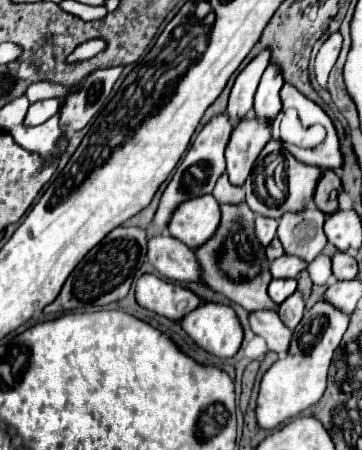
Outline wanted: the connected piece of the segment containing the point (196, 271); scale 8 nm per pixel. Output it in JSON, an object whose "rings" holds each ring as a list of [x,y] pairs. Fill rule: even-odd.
{"rings":[[[170,234],[154,236],[154,240],[148,240],[148,258],[150,264],[172,282],[196,282],[208,286],[202,278],[202,268],[198,264],[198,258],[194,256],[194,250],[172,238]]]}

